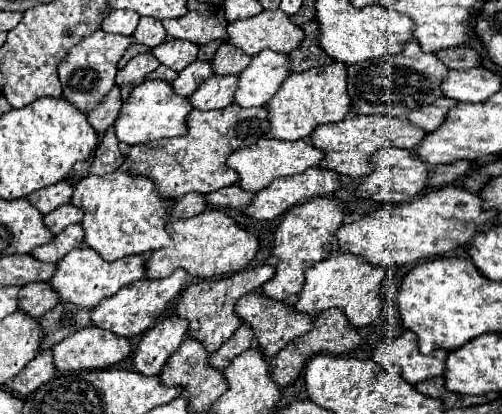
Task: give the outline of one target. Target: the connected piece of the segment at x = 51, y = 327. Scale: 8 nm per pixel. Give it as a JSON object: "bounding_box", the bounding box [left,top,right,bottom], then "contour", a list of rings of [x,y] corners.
{"bounding_box":[40,303,90,349],"contour":[[[58,303],[58,307],[54,307],[52,311],[48,311],[46,315],[40,317],[40,325],[44,327],[46,335],[44,335],[44,343],[42,349],[54,347],[56,343],[64,341],[66,337],[70,337],[72,333],[76,333],[78,329],[90,327],[90,311],[76,307],[74,303]]]}

